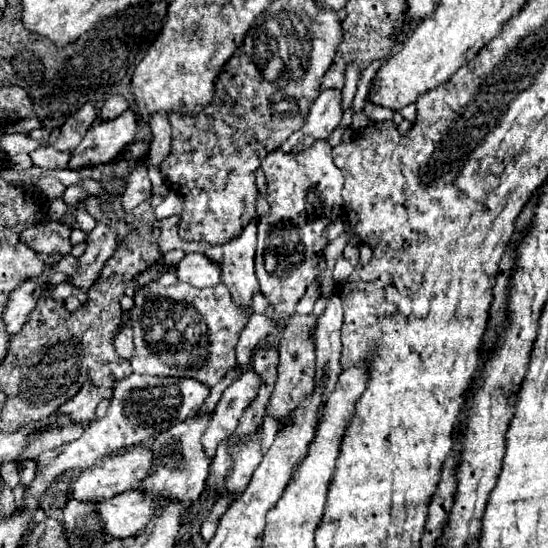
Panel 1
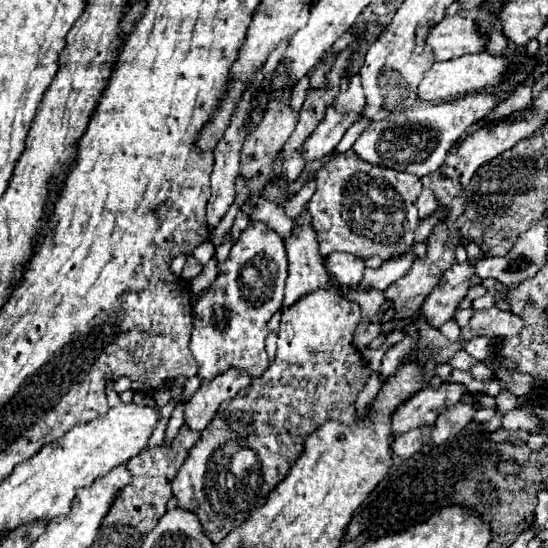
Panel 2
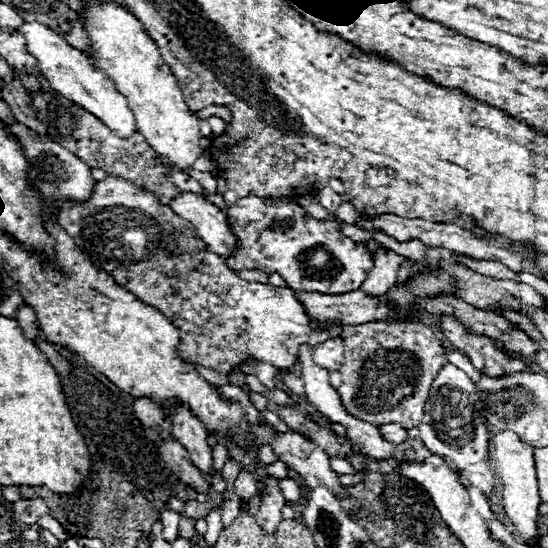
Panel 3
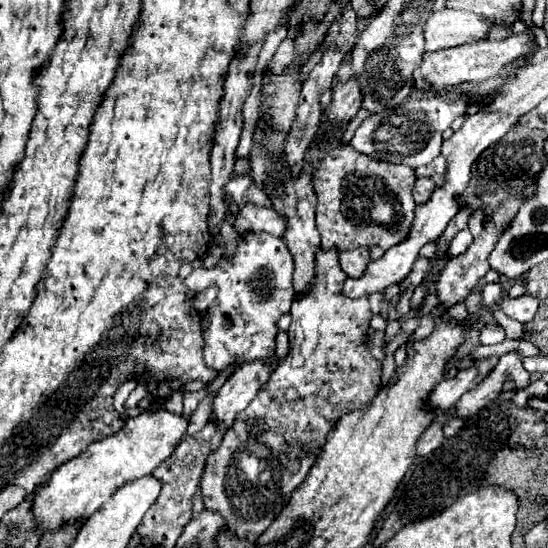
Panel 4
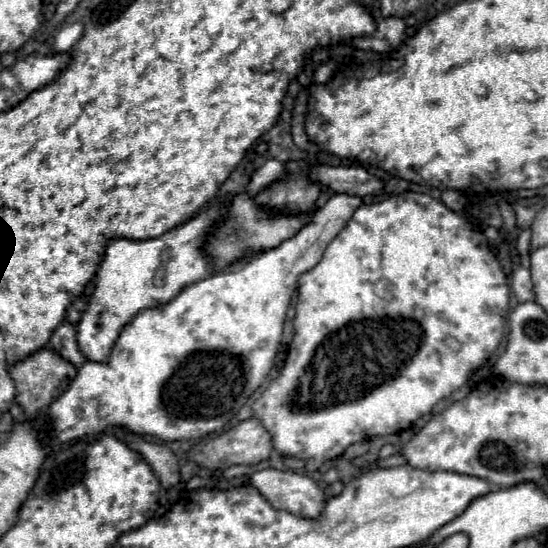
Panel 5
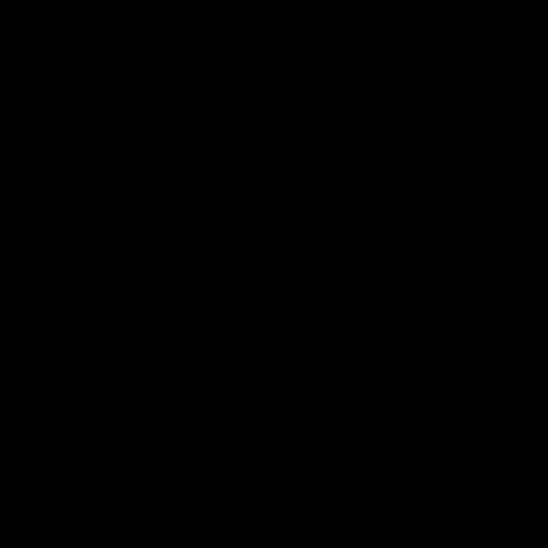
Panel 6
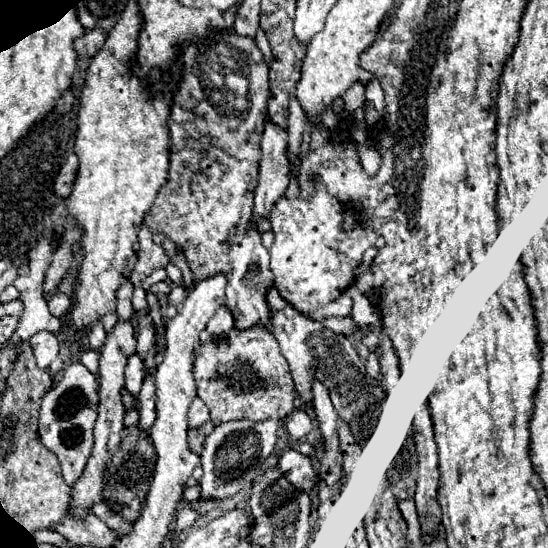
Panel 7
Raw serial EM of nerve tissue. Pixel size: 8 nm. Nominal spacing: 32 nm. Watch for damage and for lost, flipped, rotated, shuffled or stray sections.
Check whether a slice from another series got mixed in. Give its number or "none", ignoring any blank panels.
5

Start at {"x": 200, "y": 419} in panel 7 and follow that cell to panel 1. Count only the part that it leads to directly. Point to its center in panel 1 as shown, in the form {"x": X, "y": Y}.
{"x": 122, "y": 341}

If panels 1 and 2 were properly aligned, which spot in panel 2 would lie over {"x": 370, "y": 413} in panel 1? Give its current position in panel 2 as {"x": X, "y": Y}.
{"x": 191, "y": 106}

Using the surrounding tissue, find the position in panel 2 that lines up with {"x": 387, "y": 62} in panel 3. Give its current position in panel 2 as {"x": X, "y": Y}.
{"x": 55, "y": 214}

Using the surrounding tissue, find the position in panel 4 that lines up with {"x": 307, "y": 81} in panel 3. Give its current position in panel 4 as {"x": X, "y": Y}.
{"x": 83, "y": 312}

